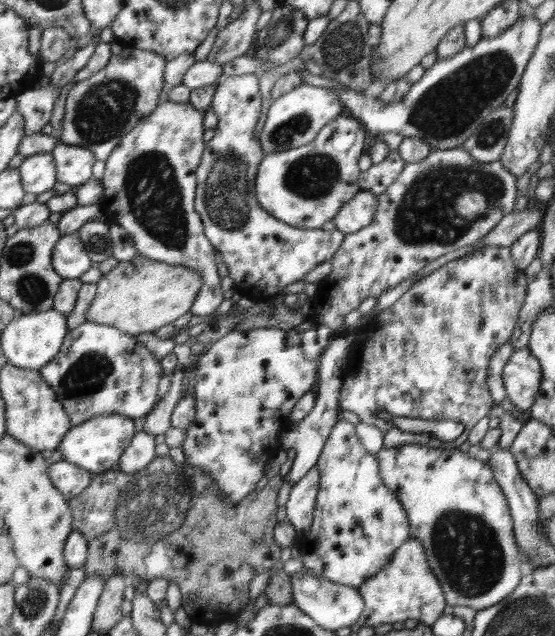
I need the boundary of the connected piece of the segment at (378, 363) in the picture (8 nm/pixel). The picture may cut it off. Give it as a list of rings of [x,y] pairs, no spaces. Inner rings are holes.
[[[486,246],[479,250],[467,253],[465,256],[461,256],[453,261],[448,262],[439,269],[432,271],[432,273],[418,280],[415,284],[406,291],[392,306],[382,310],[378,316],[371,322],[372,326],[367,330],[365,334],[362,334],[351,350],[351,364],[353,369],[348,372],[348,377],[344,378],[344,382],[341,384],[341,388],[338,395],[339,408],[341,411],[352,411],[358,415],[360,421],[373,425],[380,429],[383,433],[384,448],[399,447],[402,445],[420,444],[422,446],[428,446],[432,448],[458,448],[464,441],[467,440],[471,429],[482,418],[487,417],[489,411],[494,405],[496,405],[489,393],[489,387],[487,384],[487,377],[489,371],[490,359],[492,354],[496,353],[498,347],[502,347],[504,343],[507,343],[512,336],[514,327],[516,327],[517,317],[522,307],[528,279],[525,276],[524,270],[519,270],[514,263],[511,256],[510,247],[490,247]],[[380,412],[388,412],[392,416],[402,416],[412,419],[427,419],[428,421],[446,421],[454,420],[461,423],[464,426],[462,435],[454,441],[442,441],[438,439],[433,433],[410,433],[409,431],[401,430],[392,420],[384,420],[378,417]]]

